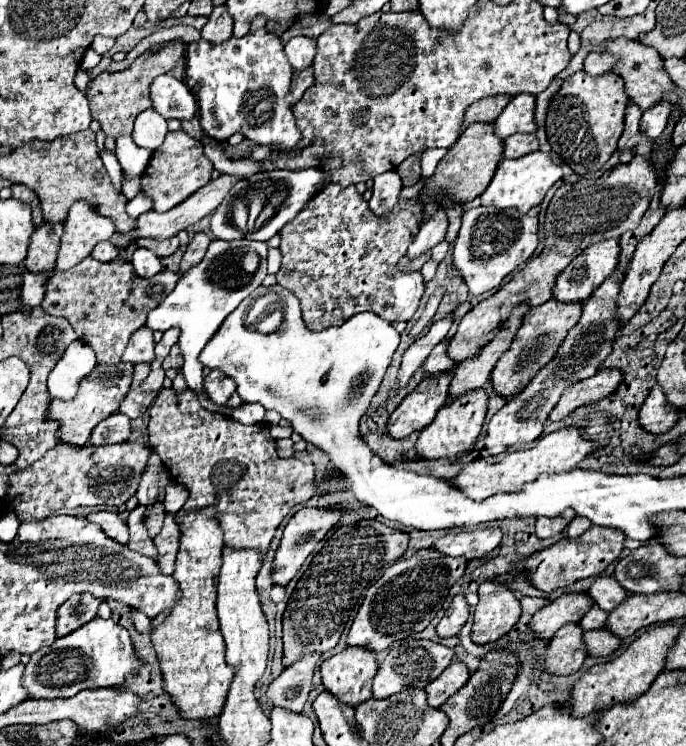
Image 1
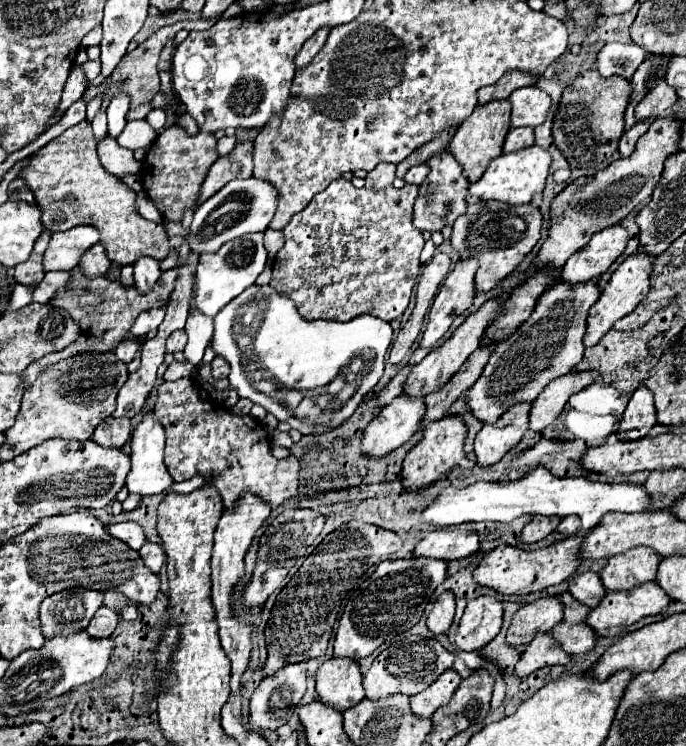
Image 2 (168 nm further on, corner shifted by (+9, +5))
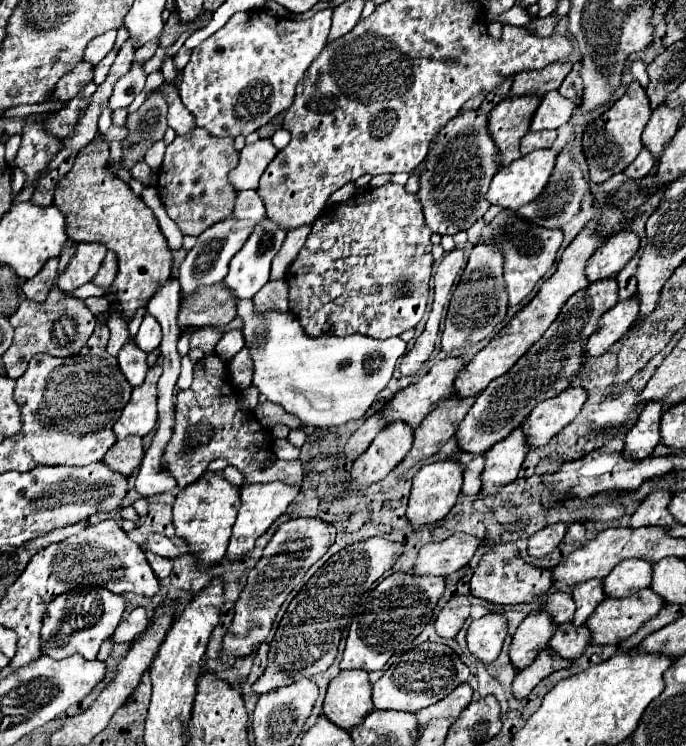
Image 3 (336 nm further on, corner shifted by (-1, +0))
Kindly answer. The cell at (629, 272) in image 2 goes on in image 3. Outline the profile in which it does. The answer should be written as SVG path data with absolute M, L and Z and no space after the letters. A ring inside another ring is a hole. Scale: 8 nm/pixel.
M634 298L618 302L614 308L610 308L598 320L598 330L586 342L584 354L596 358L596 356L602 356L604 352L608 352L610 346L614 342L618 342L630 330L630 326L636 322L636 318L638 318L638 304Z

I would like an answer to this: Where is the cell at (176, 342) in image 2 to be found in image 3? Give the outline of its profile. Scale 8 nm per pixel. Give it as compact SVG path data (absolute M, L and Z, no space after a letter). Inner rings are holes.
M206 328L206 330L196 330L190 340L190 348L200 348L202 352L212 352L216 344L222 338L222 328Z

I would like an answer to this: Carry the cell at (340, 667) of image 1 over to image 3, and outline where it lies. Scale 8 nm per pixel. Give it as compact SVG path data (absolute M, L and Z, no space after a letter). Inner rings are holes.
M344 670L328 686L322 714L336 726L352 730L374 710L368 672Z

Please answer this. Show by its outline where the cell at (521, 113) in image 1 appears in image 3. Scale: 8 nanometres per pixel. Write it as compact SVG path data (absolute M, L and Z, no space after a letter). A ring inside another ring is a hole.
M548 92L542 102L540 108L536 110L530 130L546 130L546 128L560 128L564 126L572 112L576 108L574 100L568 100L564 96L560 96L558 92Z

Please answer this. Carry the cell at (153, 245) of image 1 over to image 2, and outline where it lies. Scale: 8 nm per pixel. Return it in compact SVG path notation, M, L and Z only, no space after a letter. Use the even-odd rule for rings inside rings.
M88 121L66 129L60 137L32 153L22 167L24 183L36 197L42 211L42 223L48 231L64 231L74 225L94 225L102 235L102 245L118 265L134 263L140 255L164 259L170 251L168 235L162 225L138 215L134 207L136 193L120 179L110 175L96 155L96 141Z

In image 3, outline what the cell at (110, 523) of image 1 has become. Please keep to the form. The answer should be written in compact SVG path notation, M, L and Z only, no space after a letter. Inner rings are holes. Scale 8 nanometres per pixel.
M154 534L148 538L148 542L142 546L142 550L150 550L154 554L160 554L164 558L176 560L178 558L178 548L174 546L174 542L162 534Z

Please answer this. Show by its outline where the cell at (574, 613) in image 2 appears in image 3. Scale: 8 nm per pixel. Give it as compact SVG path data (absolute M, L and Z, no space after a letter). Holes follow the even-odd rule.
M546 592L544 596L540 596L540 604L542 610L548 612L556 624L572 622L576 612L574 600L568 592Z

